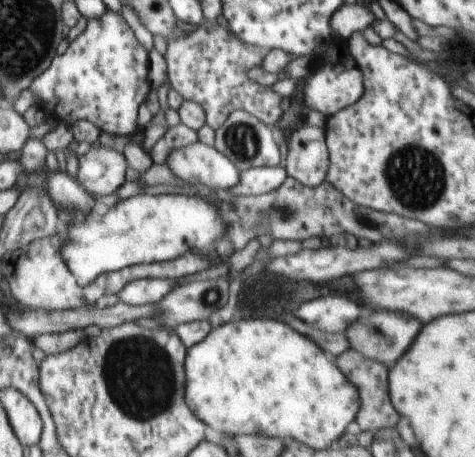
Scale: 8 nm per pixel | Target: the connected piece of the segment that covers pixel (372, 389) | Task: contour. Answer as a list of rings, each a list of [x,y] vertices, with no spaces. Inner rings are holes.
[[[348,349],[346,352],[342,352],[340,356],[336,356],[336,362],[340,362],[340,370],[344,370],[348,374],[348,378],[352,378],[352,384],[360,386],[360,410],[356,414],[356,424],[360,430],[375,434],[380,430],[395,427],[398,422],[399,411],[391,402],[390,391],[388,390],[388,367],[384,366],[384,363],[368,360],[355,350]]]

